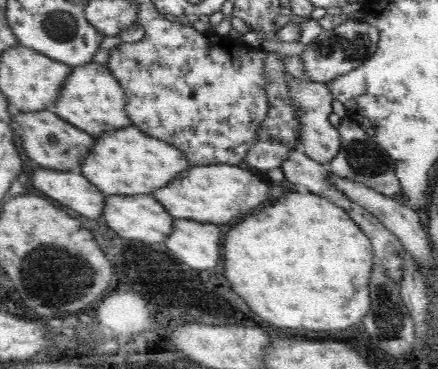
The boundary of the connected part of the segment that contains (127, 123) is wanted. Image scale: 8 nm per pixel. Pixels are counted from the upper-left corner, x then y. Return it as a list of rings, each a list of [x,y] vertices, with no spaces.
[[[89,63],[87,67],[75,67],[68,87],[61,96],[61,102],[51,107],[50,111],[57,113],[69,124],[87,132],[95,138],[107,135],[107,132],[120,131],[135,125],[135,120],[128,113],[129,93],[115,77],[106,64]]]

